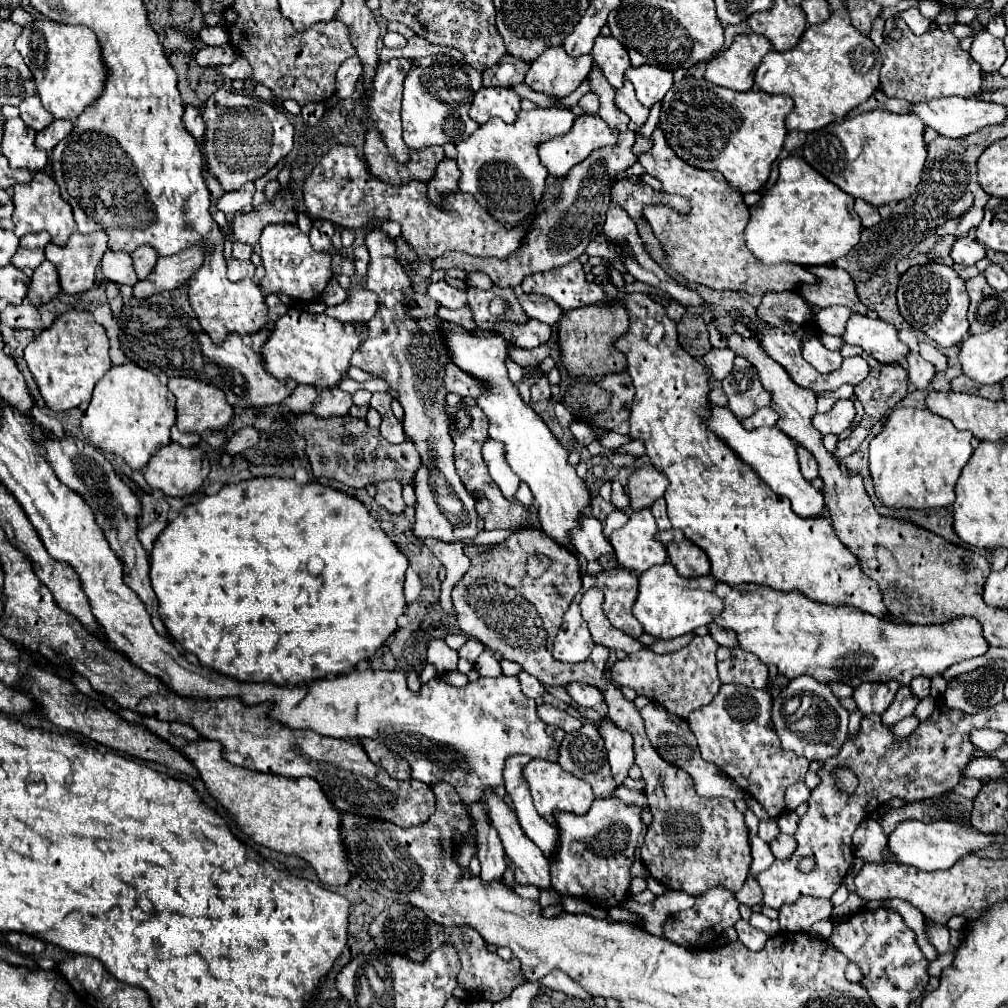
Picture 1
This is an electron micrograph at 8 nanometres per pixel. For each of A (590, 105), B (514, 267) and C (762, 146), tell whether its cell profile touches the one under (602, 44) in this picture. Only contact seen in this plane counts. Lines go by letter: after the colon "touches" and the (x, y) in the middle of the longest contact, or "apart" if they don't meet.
A: apart
B: touches (605, 76)
C: apart

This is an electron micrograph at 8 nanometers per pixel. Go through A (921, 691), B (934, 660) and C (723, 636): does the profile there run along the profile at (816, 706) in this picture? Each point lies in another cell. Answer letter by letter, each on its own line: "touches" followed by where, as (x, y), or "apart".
A: apart
B: touches (811, 677)
C: apart

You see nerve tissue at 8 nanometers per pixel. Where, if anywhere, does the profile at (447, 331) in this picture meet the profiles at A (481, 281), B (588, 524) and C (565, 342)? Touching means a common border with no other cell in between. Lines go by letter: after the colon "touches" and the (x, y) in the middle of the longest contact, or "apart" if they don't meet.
A: apart
B: touches (574, 527)
C: apart

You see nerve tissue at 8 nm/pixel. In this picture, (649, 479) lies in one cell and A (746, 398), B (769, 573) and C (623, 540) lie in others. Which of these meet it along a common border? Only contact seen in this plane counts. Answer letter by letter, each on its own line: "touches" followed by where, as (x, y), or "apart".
A: apart
B: touches (664, 474)
C: touches (640, 509)

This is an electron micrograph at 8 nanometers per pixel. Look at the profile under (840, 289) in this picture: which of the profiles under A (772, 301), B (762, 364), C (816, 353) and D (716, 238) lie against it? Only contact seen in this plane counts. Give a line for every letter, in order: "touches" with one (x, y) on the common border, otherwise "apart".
A: touches (803, 298)
B: apart
C: apart
D: touches (812, 283)

